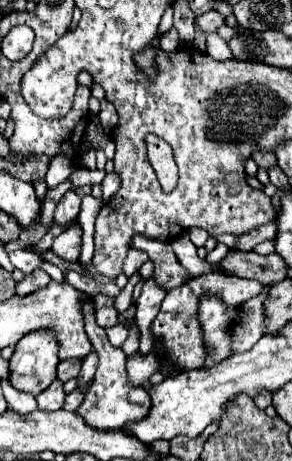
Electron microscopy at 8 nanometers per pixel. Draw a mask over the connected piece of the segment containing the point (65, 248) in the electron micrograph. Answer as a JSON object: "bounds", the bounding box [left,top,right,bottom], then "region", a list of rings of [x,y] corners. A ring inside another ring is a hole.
{"bounds":[52,222,82,262],"region":[[[74,222],[70,228],[66,228],[52,244],[52,252],[68,262],[78,260],[80,248],[82,248],[82,228],[78,222]]]}

